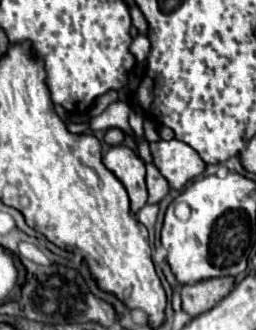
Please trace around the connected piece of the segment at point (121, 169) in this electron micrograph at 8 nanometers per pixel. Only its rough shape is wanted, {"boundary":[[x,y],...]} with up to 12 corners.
{"boundary":[[110,147],[102,163],[130,197],[130,211],[146,205],[146,169],[128,147]]}

